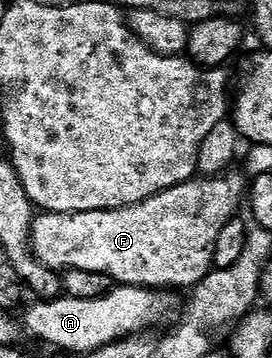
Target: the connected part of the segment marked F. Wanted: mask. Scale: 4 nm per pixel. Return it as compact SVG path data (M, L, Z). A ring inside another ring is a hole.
M228 173L226 176L196 176L189 182L182 182L173 188L169 188L165 192L161 192L157 196L153 196L149 200L145 200L141 204L133 204L126 206L120 210L94 210L93 212L77 212L76 214L49 214L40 213L36 217L35 223L31 225L31 250L35 253L35 259L43 266L48 266L50 270L62 272L64 270L80 270L81 272L101 272L105 276L109 276L112 283L120 286L145 286L152 289L170 288L172 291L180 292L186 288L194 288L199 282L205 280L215 265L215 245L217 244L217 236L221 236L221 228L225 228L225 224L236 217L240 211L240 207L244 205L245 195L249 190L249 182L242 173Z

